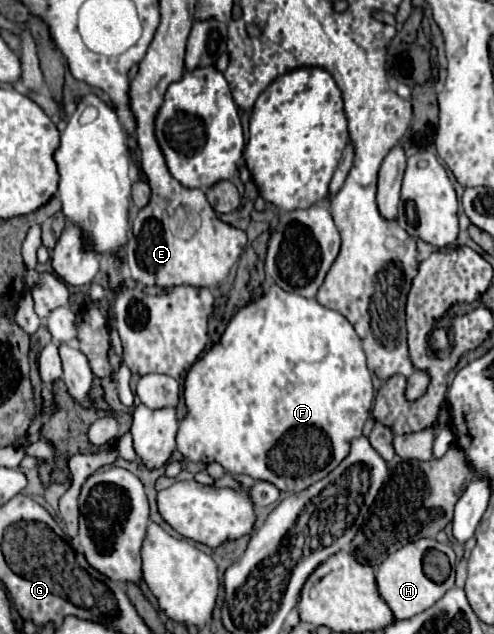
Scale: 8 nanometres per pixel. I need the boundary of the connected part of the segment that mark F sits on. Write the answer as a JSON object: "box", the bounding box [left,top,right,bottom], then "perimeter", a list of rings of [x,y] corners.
{"box":[176,285,374,491],"perimeter":[[[268,285],[268,293],[264,293],[258,301],[248,303],[242,307],[228,323],[226,331],[222,333],[222,339],[208,349],[202,359],[198,359],[188,371],[184,379],[184,399],[188,407],[186,419],[180,423],[178,435],[176,435],[176,449],[194,463],[220,463],[228,473],[232,475],[250,475],[258,481],[268,481],[276,485],[280,491],[304,491],[312,483],[324,479],[330,471],[334,471],[350,453],[350,441],[356,437],[362,437],[362,427],[370,415],[372,401],[374,401],[374,385],[372,385],[372,373],[366,365],[366,355],[362,351],[362,341],[356,335],[350,321],[324,305],[320,305],[316,299],[306,299],[298,293],[290,293],[280,289],[278,285]]]}

